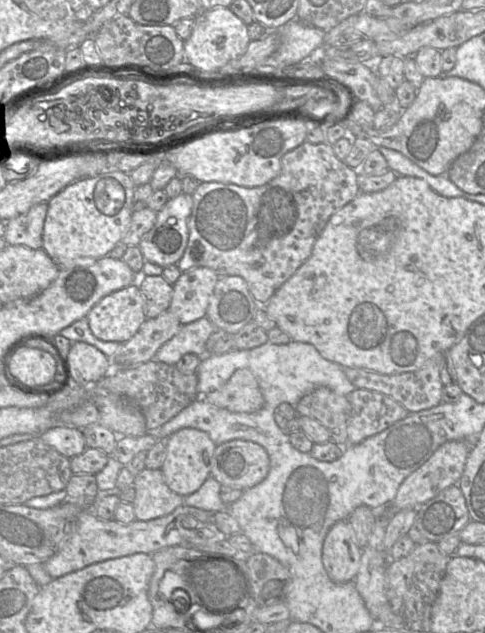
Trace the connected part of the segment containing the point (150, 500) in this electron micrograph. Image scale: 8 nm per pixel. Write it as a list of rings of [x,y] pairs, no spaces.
[[[143,469],[135,476],[134,487],[136,496],[132,505],[137,520],[160,518],[184,505],[185,497],[168,487],[161,469]]]

